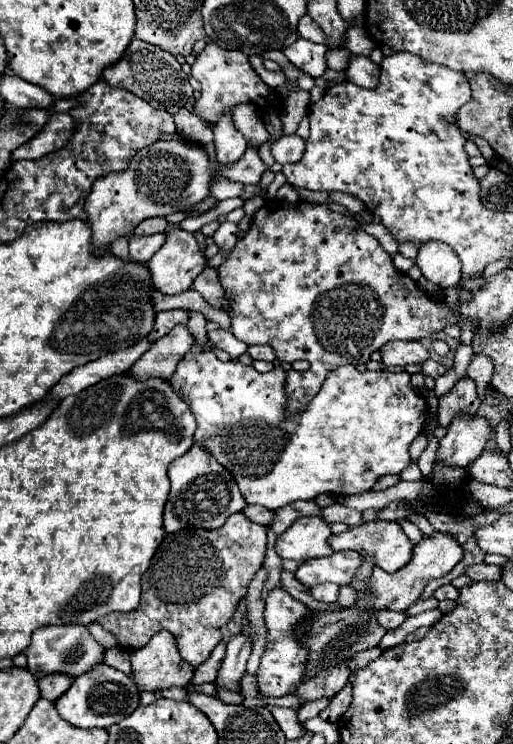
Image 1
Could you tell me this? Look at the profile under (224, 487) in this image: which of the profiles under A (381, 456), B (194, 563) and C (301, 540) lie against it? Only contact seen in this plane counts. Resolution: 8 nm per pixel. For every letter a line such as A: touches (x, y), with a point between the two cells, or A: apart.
A: touches (225, 467)
B: touches (205, 528)
C: apart

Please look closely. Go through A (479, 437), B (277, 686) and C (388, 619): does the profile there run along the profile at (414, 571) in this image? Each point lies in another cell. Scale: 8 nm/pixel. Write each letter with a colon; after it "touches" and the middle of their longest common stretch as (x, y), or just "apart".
A: apart
B: touches (304, 648)
C: touches (383, 611)

